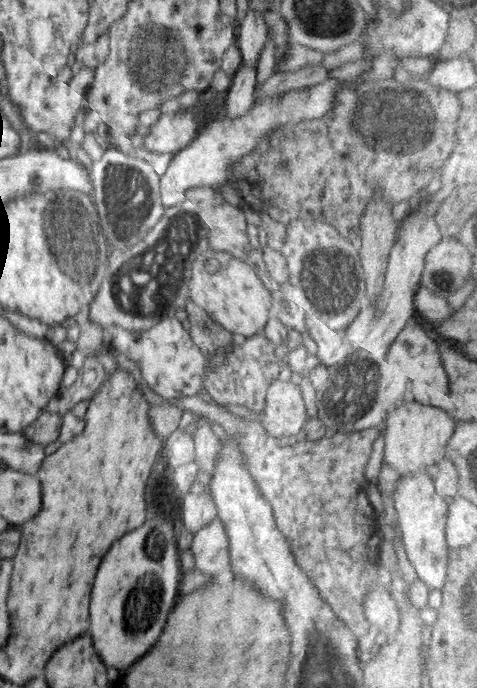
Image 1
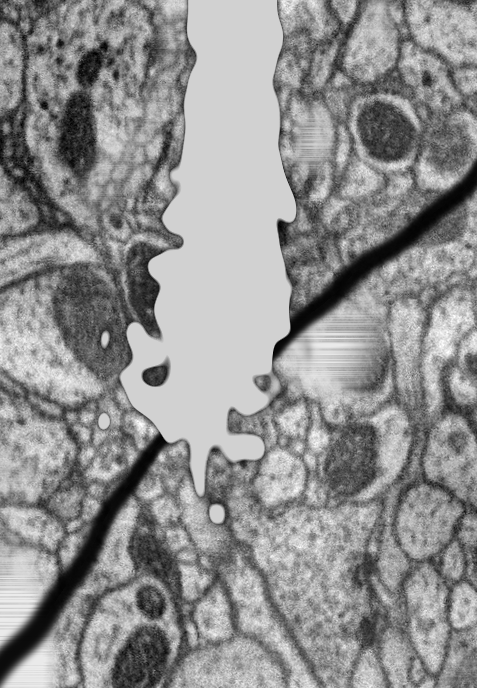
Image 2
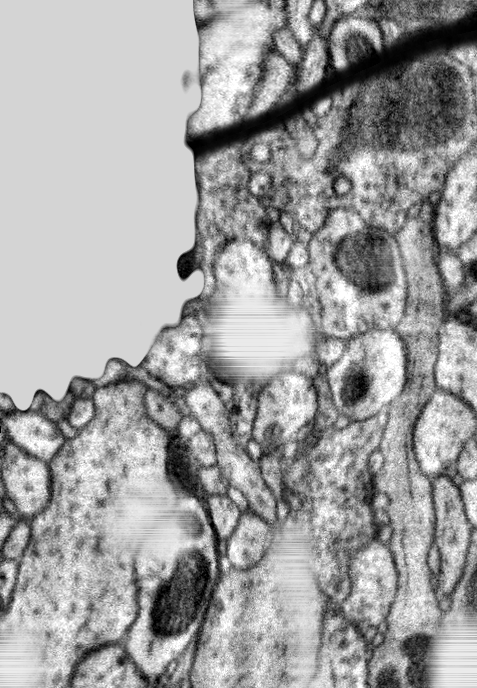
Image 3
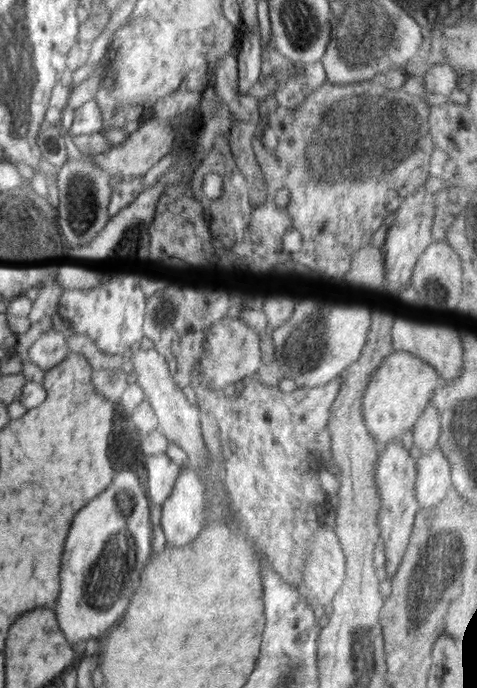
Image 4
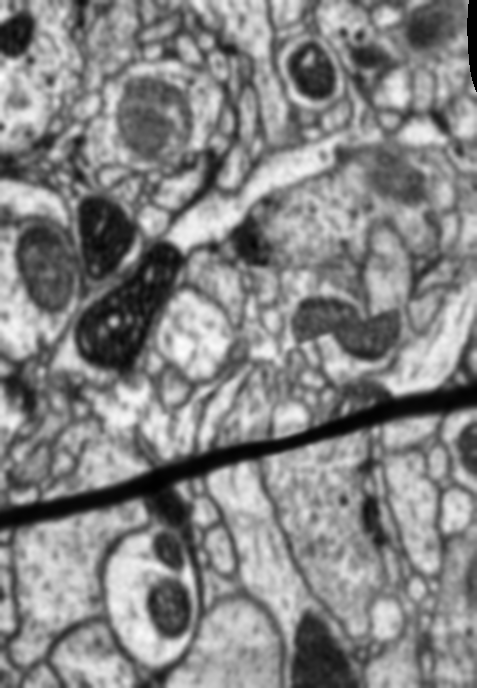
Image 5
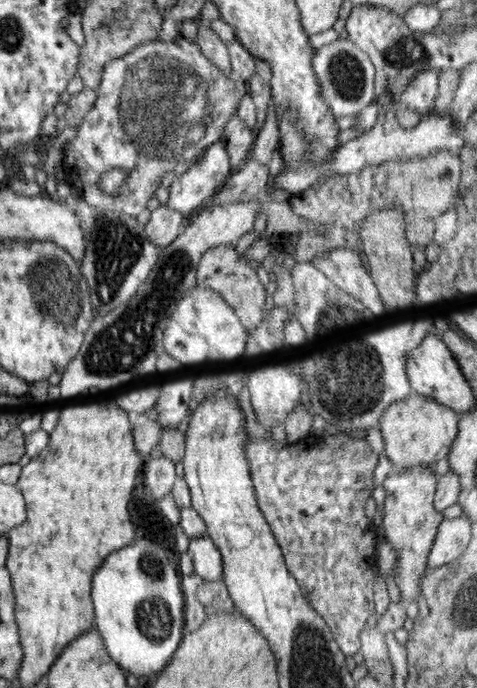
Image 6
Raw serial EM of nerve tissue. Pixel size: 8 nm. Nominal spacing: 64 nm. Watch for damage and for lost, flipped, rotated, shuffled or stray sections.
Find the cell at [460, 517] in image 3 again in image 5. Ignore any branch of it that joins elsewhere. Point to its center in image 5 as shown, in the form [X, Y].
[415, 501]

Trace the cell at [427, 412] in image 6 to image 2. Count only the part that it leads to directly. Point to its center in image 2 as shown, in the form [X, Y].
[427, 517]

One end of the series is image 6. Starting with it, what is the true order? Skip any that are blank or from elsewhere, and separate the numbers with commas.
6, 5, 1, 2, 4, 3

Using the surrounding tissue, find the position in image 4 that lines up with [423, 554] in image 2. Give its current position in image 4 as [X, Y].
[390, 426]

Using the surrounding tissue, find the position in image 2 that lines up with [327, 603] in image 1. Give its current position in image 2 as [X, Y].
[321, 677]

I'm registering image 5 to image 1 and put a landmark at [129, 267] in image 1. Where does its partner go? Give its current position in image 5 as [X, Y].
[103, 306]

